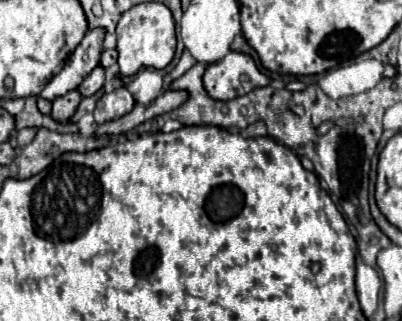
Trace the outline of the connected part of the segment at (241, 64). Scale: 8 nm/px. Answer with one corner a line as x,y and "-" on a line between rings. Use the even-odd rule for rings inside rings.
228,52
222,62
210,64
204,72
204,90
214,100
232,100
248,94
254,88
268,86
266,78
254,64
254,60
240,52

